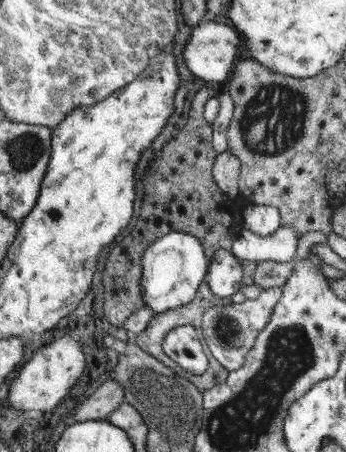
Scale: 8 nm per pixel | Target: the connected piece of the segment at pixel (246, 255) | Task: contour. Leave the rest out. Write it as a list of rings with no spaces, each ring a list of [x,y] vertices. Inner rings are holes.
[[[280,226],[272,236],[258,236],[250,230],[240,230],[232,240],[232,254],[238,260],[256,260],[258,262],[278,262],[286,264],[296,256],[296,232]]]

